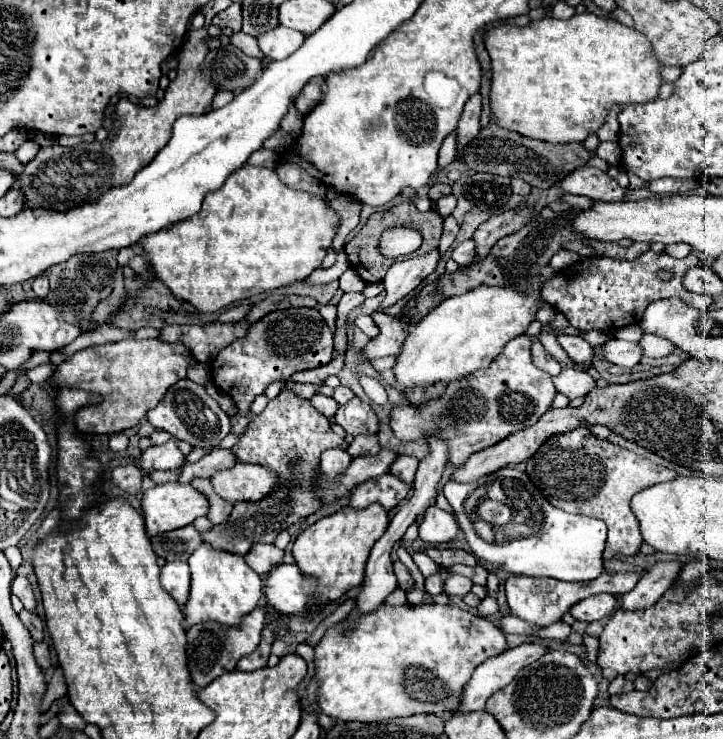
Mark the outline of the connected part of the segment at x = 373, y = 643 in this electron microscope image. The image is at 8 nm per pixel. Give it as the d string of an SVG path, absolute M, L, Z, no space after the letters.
M382 605L378 611L362 617L358 627L350 633L342 631L342 623L330 627L324 639L316 645L314 663L320 681L318 705L322 713L340 721L374 723L422 713L448 719L454 715L454 705L458 705L458 697L462 697L462 689L466 681L470 681L470 673L474 673L482 661L496 657L506 649L506 635L496 623L470 611L462 611L456 605Z

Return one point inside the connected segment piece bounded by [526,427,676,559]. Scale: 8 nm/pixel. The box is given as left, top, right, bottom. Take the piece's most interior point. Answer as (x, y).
(576, 472)

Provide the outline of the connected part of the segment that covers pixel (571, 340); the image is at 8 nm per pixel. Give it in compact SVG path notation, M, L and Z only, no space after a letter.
M560 333L556 335L558 343L564 347L564 351L576 361L576 363L592 363L594 361L594 351L592 347L582 339L582 337L574 337L574 335L566 335Z

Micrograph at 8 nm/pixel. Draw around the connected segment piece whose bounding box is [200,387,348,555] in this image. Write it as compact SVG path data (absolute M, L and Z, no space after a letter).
M284 387L278 397L268 401L266 409L254 417L250 427L240 435L236 447L232 447L238 461L274 469L280 475L280 485L270 497L258 503L236 503L226 521L226 527L212 527L210 531L202 533L202 543L214 545L216 549L226 549L226 553L246 555L252 545L274 543L280 531L288 529L298 519L316 513L320 501L314 475L322 451L332 447L346 449L348 443L332 431L330 421L308 399L302 399Z

